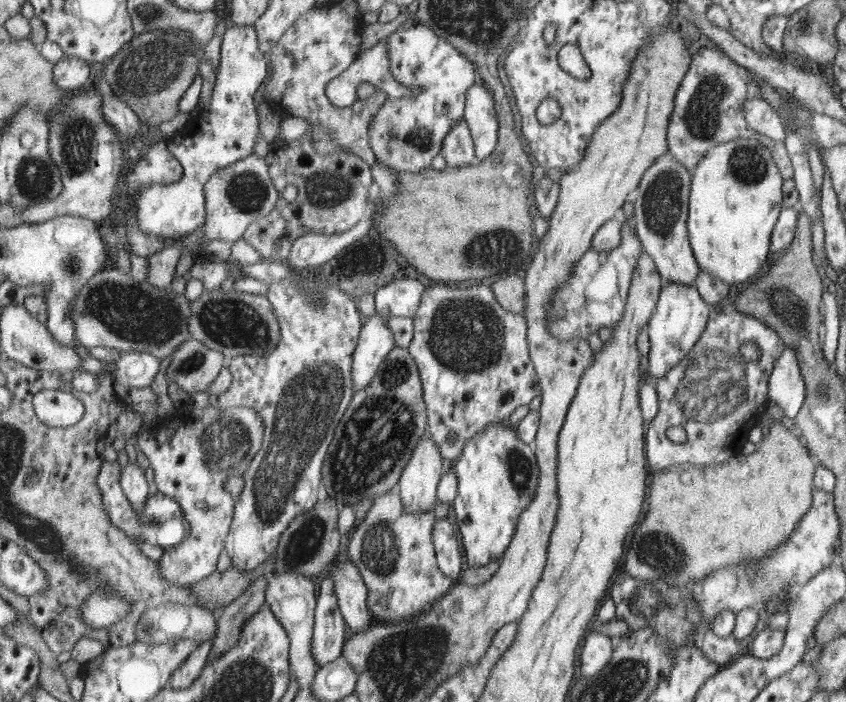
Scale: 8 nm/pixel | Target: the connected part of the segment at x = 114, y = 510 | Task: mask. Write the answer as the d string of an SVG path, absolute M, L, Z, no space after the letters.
M104 460L99 475L96 476L96 485L103 493L103 508L111 517L112 523L127 533L133 542L148 543L154 546L161 546L164 550L174 548L183 542L191 532L191 525L188 524L186 514L183 513L179 502L159 491L149 495L145 508L140 512L134 512L131 500L123 492L122 471L118 462Z

